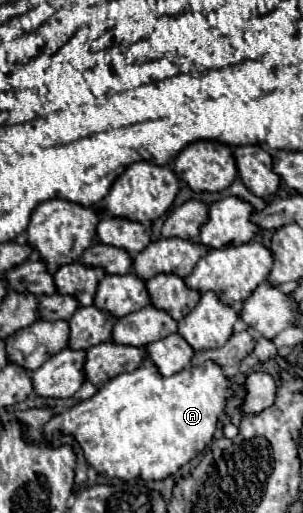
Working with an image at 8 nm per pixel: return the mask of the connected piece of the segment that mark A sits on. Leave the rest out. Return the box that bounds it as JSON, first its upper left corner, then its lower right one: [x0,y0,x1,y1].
[42,361,230,481]

